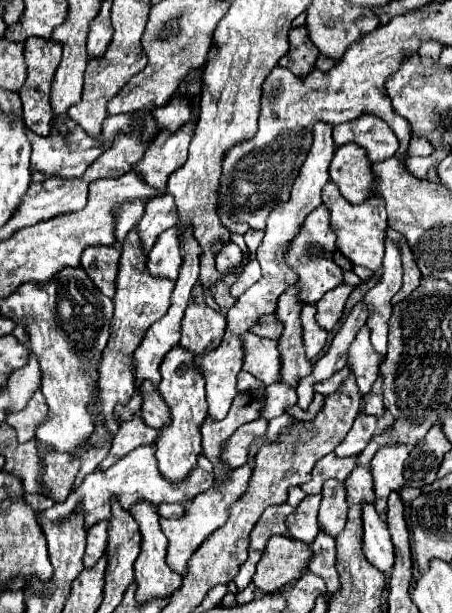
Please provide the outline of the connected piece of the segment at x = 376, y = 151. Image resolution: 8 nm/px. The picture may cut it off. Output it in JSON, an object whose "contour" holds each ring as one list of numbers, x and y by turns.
{"contour":[[367,113,363,117,357,117,355,121,335,125,333,141,337,147,349,141,363,147,367,151,367,157,373,163,393,157,399,149,395,133,391,133,391,129,379,117,373,117]]}

